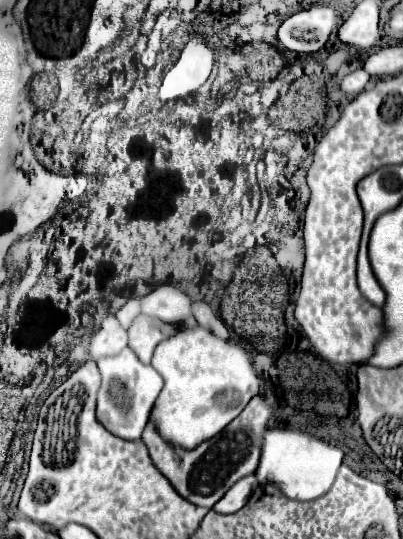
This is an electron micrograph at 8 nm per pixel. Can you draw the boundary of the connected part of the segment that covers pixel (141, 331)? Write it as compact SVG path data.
M138 316L134 324L128 328L130 336L130 348L136 352L136 356L144 362L150 364L150 358L156 350L156 346L176 334L180 330L178 324L168 324L162 322L160 318L148 318L148 316Z

